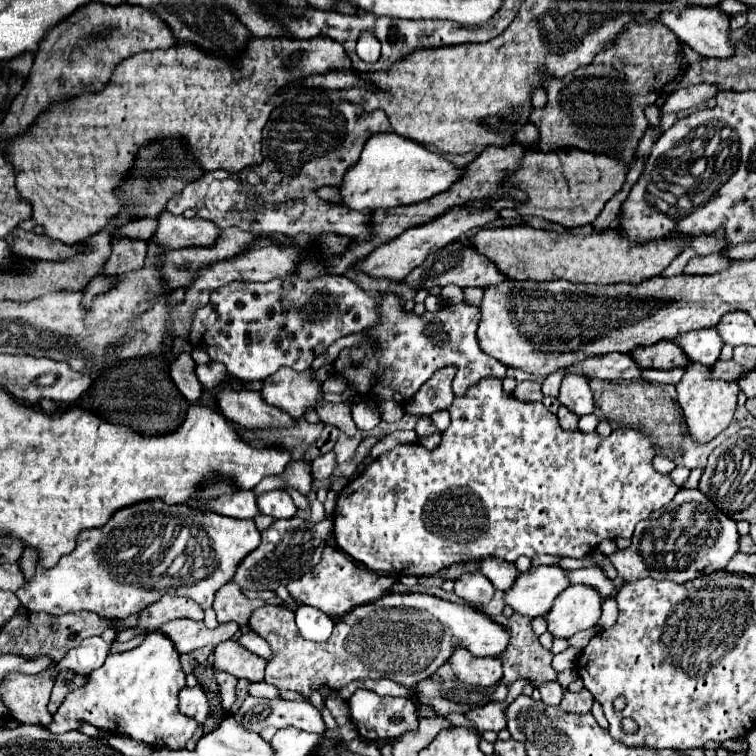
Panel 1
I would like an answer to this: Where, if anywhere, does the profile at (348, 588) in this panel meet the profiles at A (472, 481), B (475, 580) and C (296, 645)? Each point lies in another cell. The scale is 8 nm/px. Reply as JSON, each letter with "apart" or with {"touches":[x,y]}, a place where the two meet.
{"A":{"touches":[363,565]},"B":"apart","C":{"touches":[361,604]}}

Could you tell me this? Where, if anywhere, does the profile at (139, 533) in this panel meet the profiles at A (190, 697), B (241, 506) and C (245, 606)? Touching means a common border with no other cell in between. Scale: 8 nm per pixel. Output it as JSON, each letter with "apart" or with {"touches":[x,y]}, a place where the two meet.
{"A":"apart","B":{"touches":[231,516]},"C":{"touches":[217,590]}}

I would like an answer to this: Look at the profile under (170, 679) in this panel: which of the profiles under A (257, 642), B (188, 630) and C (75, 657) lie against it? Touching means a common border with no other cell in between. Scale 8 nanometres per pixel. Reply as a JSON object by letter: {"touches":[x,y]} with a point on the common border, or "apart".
{"A":"apart","B":{"touches":[169,640]},"C":{"touches":[100,666]}}

